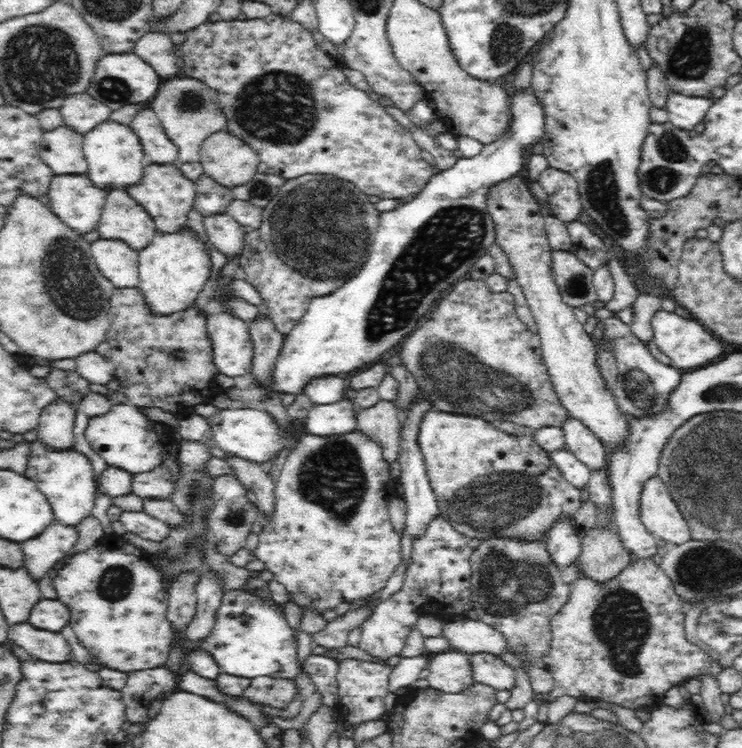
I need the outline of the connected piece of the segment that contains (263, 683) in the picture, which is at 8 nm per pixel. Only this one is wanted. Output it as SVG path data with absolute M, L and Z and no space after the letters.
M270 677L251 678L243 694L252 703L260 703L277 709L286 709L298 695L296 682L291 679L272 680Z

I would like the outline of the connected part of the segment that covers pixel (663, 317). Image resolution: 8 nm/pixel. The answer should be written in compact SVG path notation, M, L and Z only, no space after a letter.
M660 309L653 315L651 325L653 340L656 346L670 358L671 367L682 368L682 372L694 371L696 366L706 367L712 362L716 362L718 358L722 358L720 354L724 352L724 346L717 338L712 337L712 334L708 333L704 326L696 322L696 319L686 319L674 312Z

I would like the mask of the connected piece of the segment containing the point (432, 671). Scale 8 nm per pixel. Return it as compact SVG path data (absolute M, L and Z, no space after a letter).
M443 651L429 655L426 680L433 689L448 694L458 694L475 683L469 654Z

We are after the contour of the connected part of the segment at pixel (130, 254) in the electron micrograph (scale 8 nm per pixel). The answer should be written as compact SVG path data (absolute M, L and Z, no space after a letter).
M98 239L91 242L91 253L102 276L115 288L131 289L139 282L138 251L124 241Z

